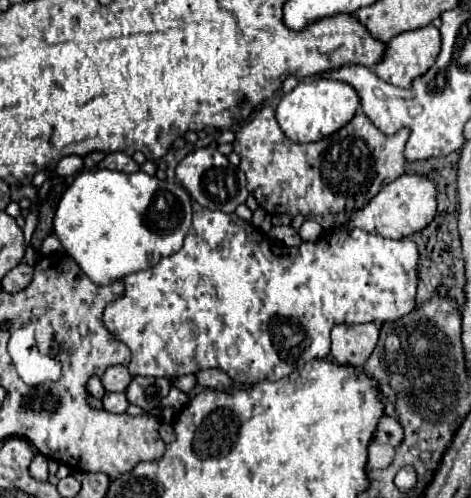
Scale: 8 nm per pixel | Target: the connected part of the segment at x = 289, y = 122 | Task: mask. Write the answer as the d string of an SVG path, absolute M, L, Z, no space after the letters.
M320 78L320 80L310 80L310 82L300 82L292 92L284 94L276 108L276 120L284 134L298 144L308 144L308 142L318 142L342 126L346 126L352 116L358 110L360 100L356 98L356 92L352 86L340 80L332 78Z

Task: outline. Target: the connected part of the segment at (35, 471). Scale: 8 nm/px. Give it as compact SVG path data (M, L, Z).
M42 454L34 456L34 460L30 464L30 474L32 474L32 478L36 478L40 482L48 480L48 460Z

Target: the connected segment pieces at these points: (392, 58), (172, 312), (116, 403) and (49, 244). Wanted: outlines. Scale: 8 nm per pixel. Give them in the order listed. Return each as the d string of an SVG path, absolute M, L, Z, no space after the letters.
M428 24L424 28L418 30L410 30L410 32L402 32L398 36L394 36L384 50L382 60L374 66L374 72L384 78L386 82L400 86L400 88L408 88L412 84L412 80L416 76L422 76L434 62L436 56L440 52L440 32L434 24Z
M194 204L194 222L192 222L192 228L184 240L184 246L176 254L164 258L158 266L126 276L124 278L126 292L122 298L118 298L106 306L104 324L120 342L124 342L132 350L132 360L128 366L132 376L154 376L154 378L162 376L168 380L176 380L184 374L196 374L198 370L218 368L218 370L224 370L236 384L252 386L262 380L280 380L280 378L288 376L292 370L302 368L310 360L328 358L328 354L330 354L328 334L340 322L348 322L348 324L374 322L380 326L388 320L396 320L404 314L410 314L416 308L416 302L414 302L416 284L418 284L418 270L416 268L418 268L418 246L410 238L390 240L380 234L370 234L370 232L354 228L350 232L334 232L334 234L322 236L314 242L302 242L296 248L288 248L284 244L272 242L268 236L262 236L252 224L240 220L236 214L208 210L200 204Z
M106 392L102 402L104 402L104 410L114 414L124 414L128 408L128 400L124 392Z
M50 234L50 236L46 236L46 238L44 238L44 242L42 242L40 250L42 250L42 254L54 254L54 252L62 252L62 244L58 242L58 238L56 238L54 234Z

